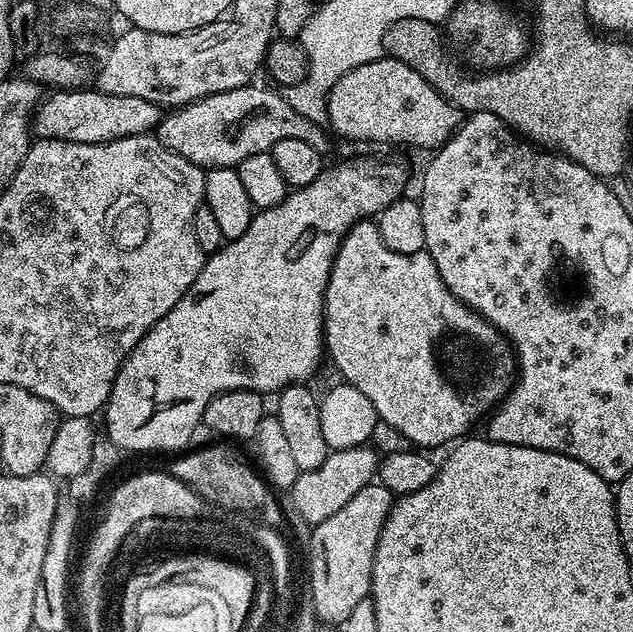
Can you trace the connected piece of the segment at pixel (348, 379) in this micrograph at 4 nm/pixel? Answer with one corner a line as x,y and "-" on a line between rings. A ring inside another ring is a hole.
365,221
355,223
348,235
342,241
342,245
336,254
336,260
330,273
330,281
326,285
324,294
324,342
326,344
326,355
334,366
340,370
339,377
345,384
353,386
359,392
366,395
367,400
374,405
379,422
385,427
393,427
404,439
409,439
411,446
416,449
429,449
428,447
440,447
447,439
459,440
467,436
468,431
480,418
483,420
493,409
503,403
508,392
512,390
518,374
518,360
516,352
511,343
503,338
499,331
476,314
471,307
467,307
448,286
444,284
442,277
434,261
428,256
427,250
419,251
413,255
394,253
380,236
380,228
375,222

